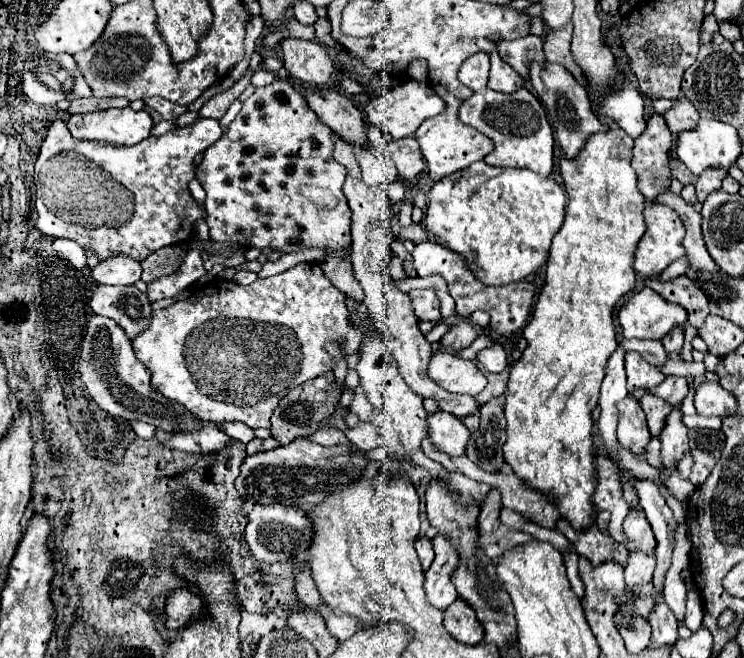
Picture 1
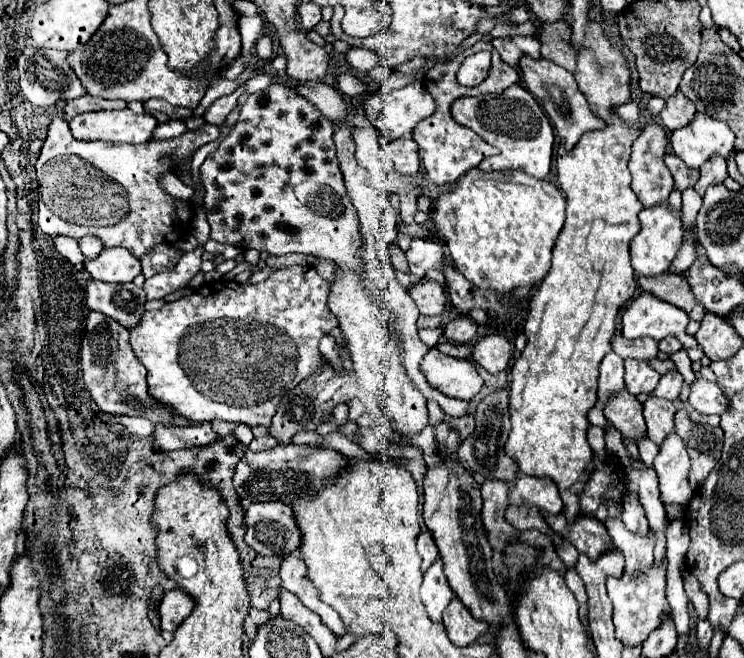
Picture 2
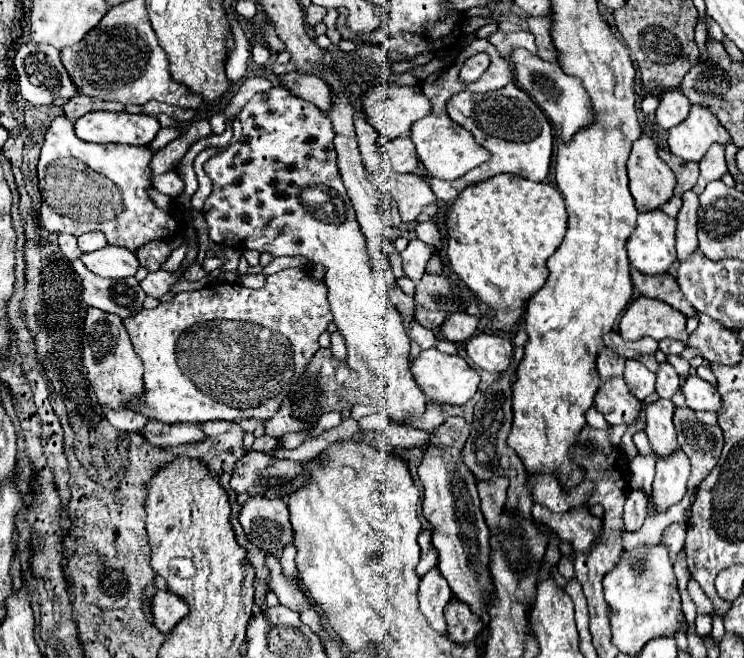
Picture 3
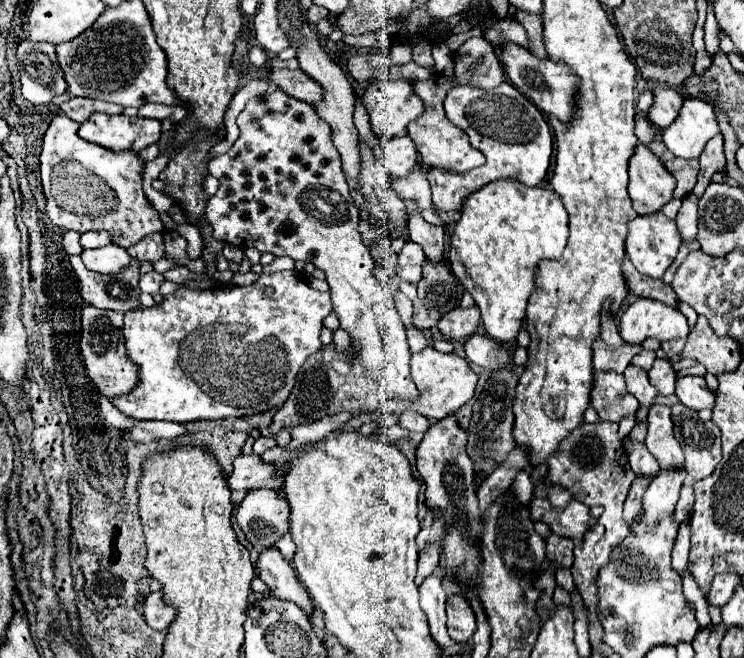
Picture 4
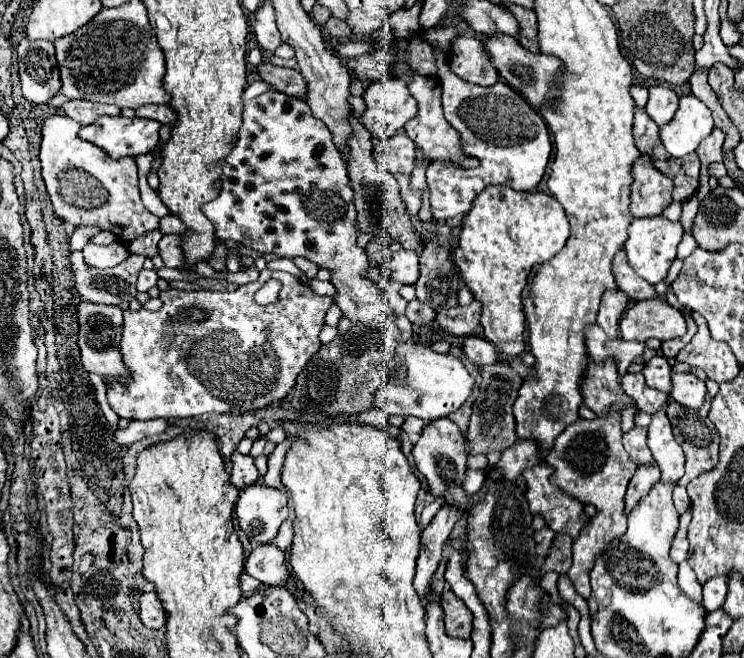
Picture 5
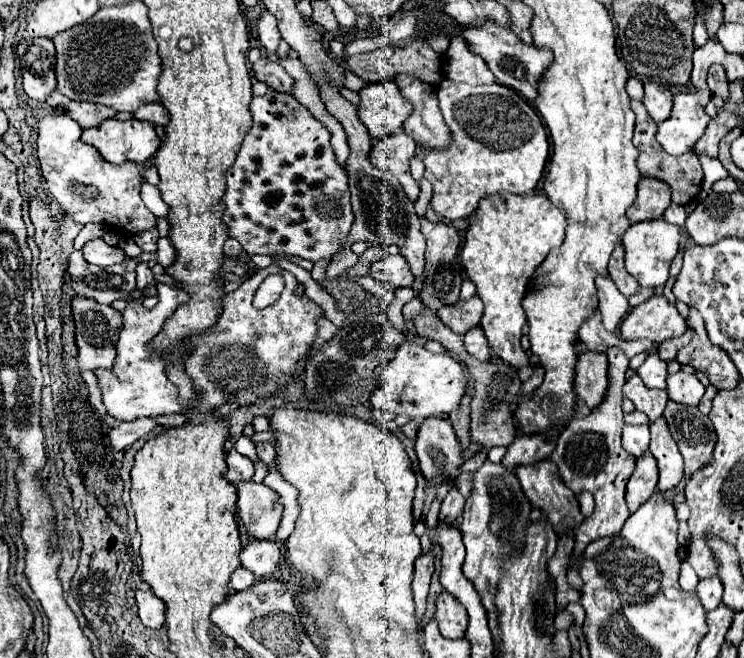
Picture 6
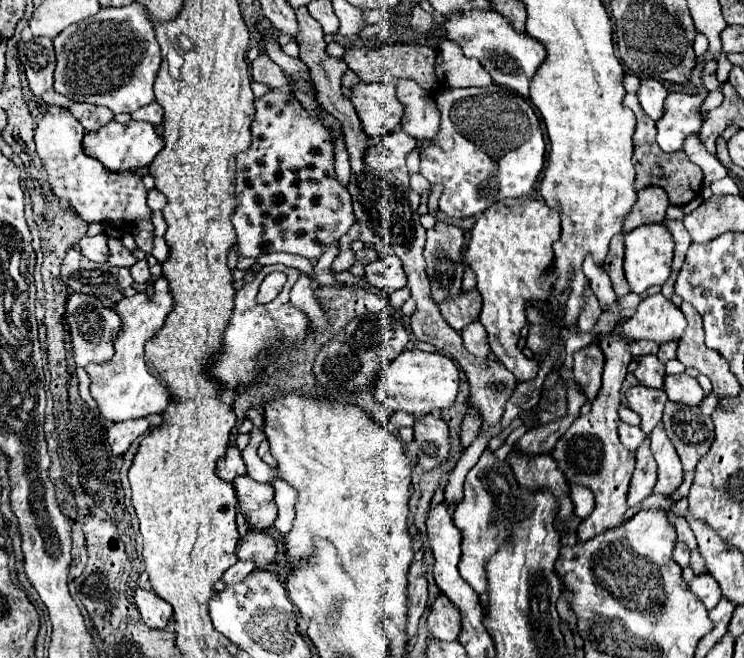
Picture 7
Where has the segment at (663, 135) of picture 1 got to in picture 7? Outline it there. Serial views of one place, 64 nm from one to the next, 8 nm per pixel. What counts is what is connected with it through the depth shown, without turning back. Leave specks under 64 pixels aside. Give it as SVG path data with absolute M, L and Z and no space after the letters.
M646 188L644 192L638 192L638 200L624 220L624 232L632 232L642 224L662 222L668 206L668 194L660 188Z

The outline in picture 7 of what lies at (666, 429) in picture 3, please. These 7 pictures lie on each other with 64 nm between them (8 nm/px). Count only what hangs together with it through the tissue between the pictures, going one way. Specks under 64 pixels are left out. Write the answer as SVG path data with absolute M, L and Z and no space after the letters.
M658 424L654 428L654 432L650 434L650 448L652 448L652 454L658 464L658 480L656 480L656 486L652 488L652 492L670 496L682 484L684 472L682 472L680 458L676 456L672 442L668 440L662 424Z

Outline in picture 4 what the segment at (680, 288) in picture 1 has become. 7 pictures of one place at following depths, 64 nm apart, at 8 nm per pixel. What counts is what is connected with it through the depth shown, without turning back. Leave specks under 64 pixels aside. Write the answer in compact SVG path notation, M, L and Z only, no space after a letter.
M624 256L622 260L622 276L628 290L632 290L632 294L640 298L660 300L668 306L676 306L676 294L672 292L672 286L664 286L662 280L646 280L646 276L640 276L636 268L632 268L632 262L628 260L628 256Z

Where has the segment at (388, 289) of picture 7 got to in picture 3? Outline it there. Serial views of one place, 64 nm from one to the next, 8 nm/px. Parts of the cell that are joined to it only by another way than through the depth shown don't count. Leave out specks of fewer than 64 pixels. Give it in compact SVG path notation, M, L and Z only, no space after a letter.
M410 240L406 250L400 256L402 256L402 270L404 270L404 274L410 280L418 282L422 278L424 270L426 270L426 264L428 264L430 256L432 256L432 248L426 246L420 240Z

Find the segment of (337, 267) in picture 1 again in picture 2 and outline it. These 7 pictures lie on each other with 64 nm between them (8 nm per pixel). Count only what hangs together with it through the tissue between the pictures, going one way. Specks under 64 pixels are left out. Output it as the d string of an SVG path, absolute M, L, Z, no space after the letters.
M314 258L312 266L316 269L317 273L325 280L332 280L334 272L336 272L336 265L329 260Z

